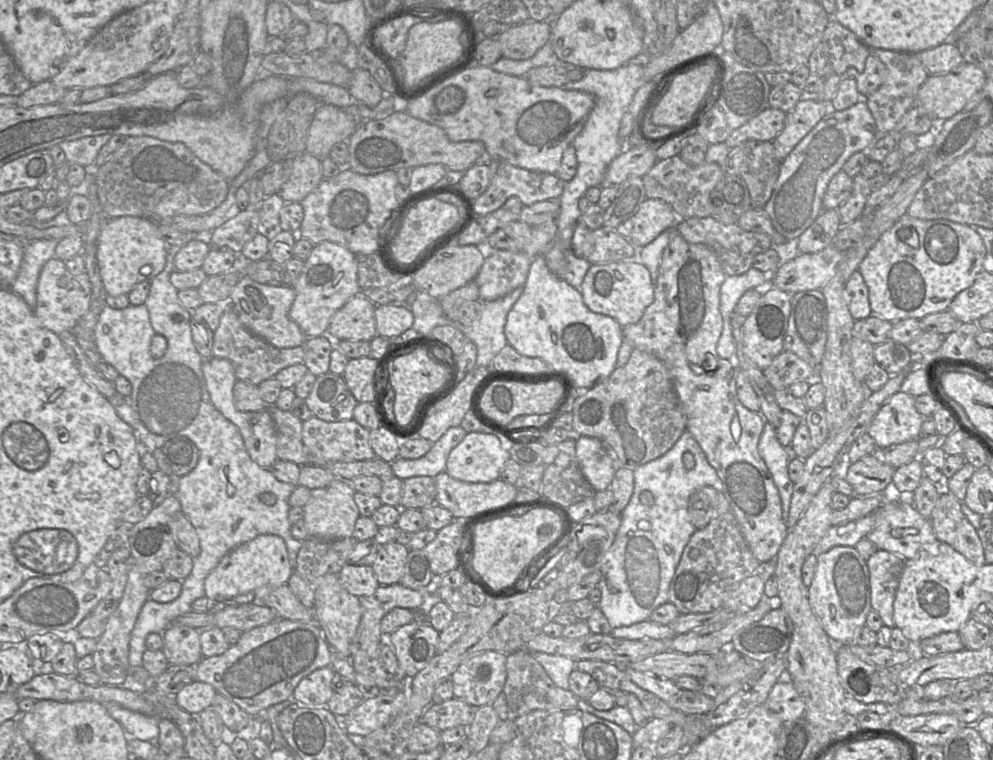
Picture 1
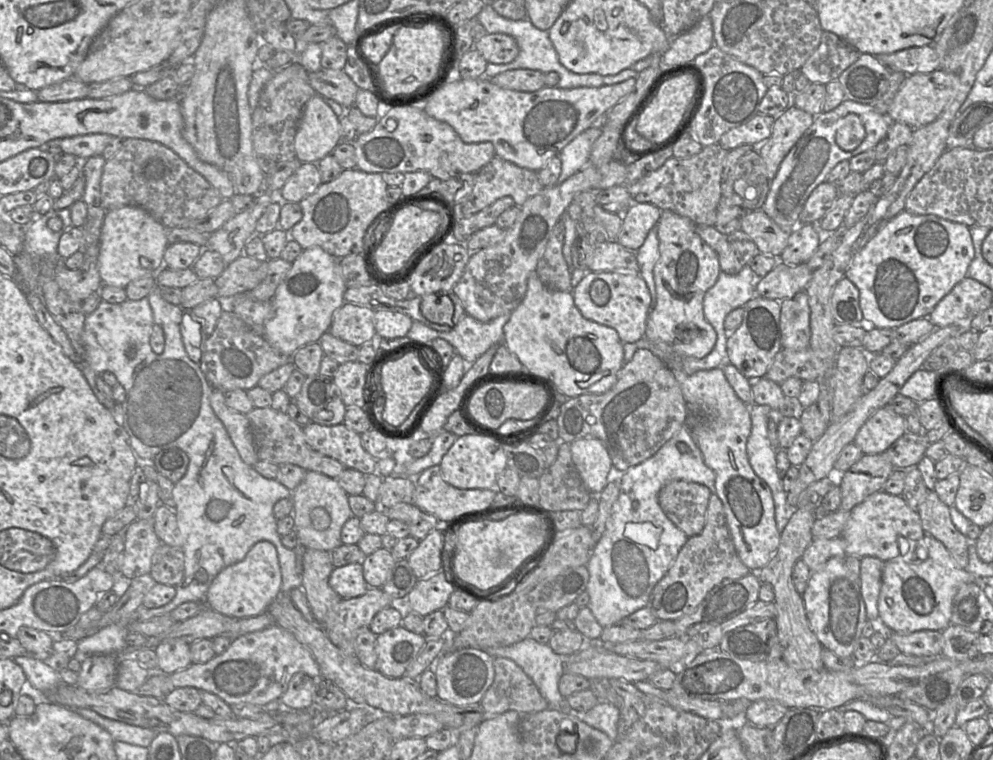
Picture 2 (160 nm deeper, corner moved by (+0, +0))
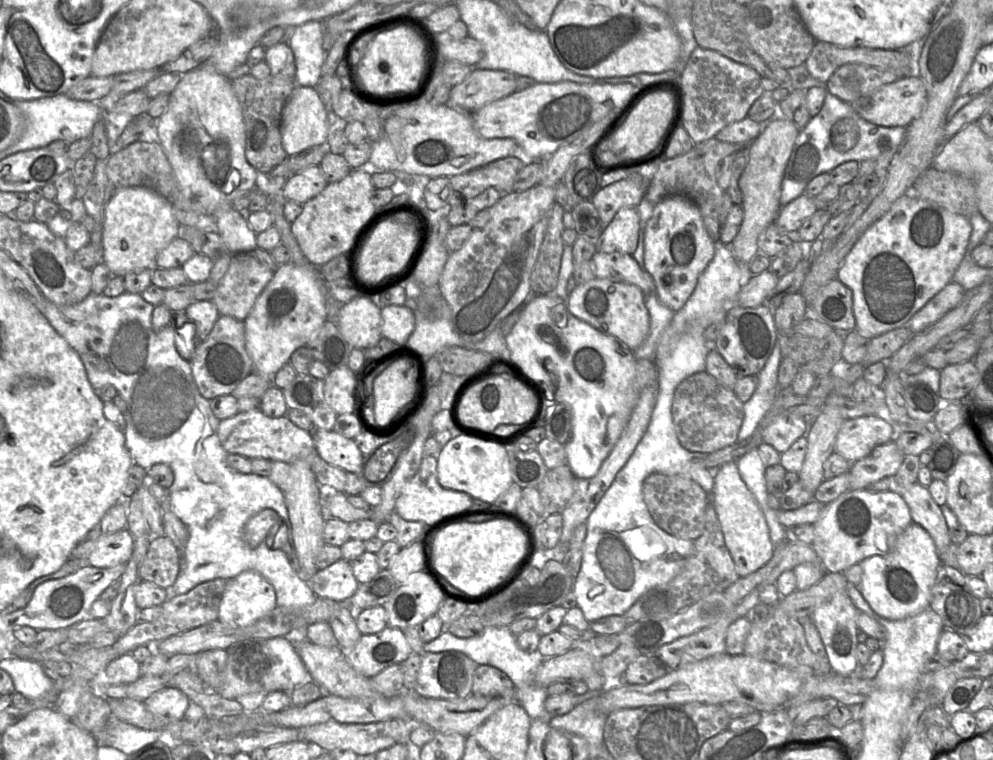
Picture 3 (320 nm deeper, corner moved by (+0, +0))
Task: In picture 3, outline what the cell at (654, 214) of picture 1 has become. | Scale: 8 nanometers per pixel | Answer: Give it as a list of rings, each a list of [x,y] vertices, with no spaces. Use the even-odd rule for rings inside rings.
[[[636,208],[620,209],[596,241],[596,251],[632,255],[638,245],[640,220]]]

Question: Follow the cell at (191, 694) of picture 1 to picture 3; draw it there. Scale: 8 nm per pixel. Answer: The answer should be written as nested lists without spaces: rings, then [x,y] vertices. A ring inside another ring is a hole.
[[[166,686],[143,702],[146,709],[153,715],[179,721],[184,718],[191,700],[179,689]]]

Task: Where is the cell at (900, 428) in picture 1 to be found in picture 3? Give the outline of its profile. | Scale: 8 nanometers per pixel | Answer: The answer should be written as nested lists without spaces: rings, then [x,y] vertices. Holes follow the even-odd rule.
[[[875,414],[845,419],[836,437],[835,452],[853,463],[894,437],[895,423],[891,421],[890,415]]]

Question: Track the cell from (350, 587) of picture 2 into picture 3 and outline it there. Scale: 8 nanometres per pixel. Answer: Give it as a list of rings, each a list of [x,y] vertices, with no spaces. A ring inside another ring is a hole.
[[[341,559],[324,569],[319,569],[308,581],[317,598],[347,602],[355,594],[359,583],[351,563]]]

